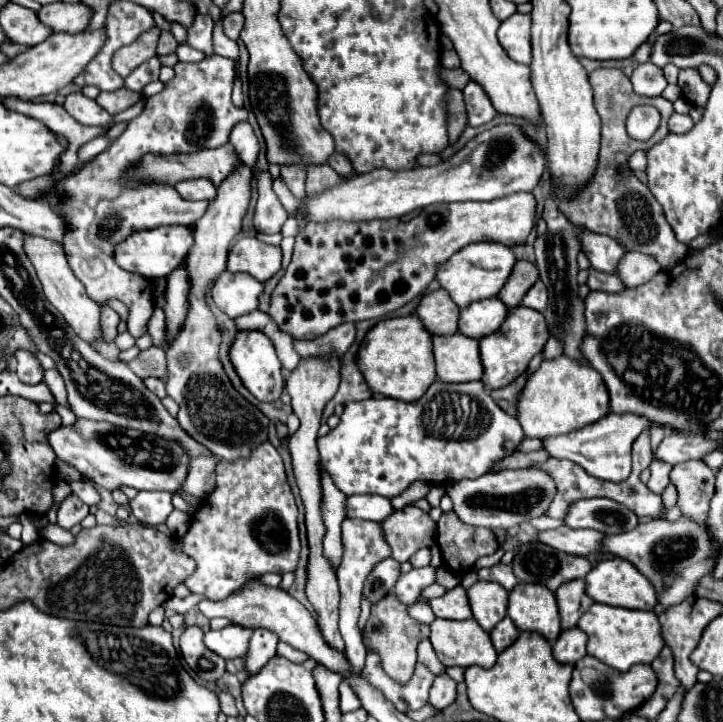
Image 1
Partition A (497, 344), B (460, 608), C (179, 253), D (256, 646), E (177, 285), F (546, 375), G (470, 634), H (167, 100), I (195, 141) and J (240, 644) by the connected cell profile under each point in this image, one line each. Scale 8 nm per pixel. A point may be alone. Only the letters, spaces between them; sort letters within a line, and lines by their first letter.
A
B
C
D
E
F
G
H I
J

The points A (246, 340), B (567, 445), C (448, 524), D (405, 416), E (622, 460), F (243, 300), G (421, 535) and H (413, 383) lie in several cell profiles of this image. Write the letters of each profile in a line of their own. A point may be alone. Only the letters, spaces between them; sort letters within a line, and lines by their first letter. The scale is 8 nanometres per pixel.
A
B E
C
D
F
G
H

